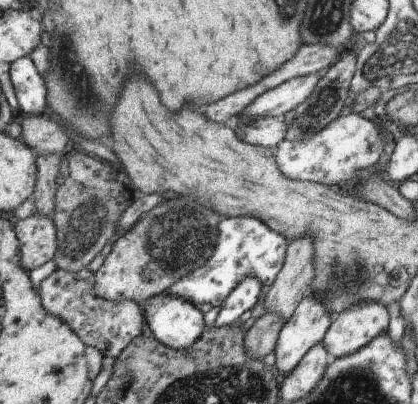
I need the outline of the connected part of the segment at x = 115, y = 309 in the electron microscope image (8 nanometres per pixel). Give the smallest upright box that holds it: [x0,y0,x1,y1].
[38,268,148,358]

